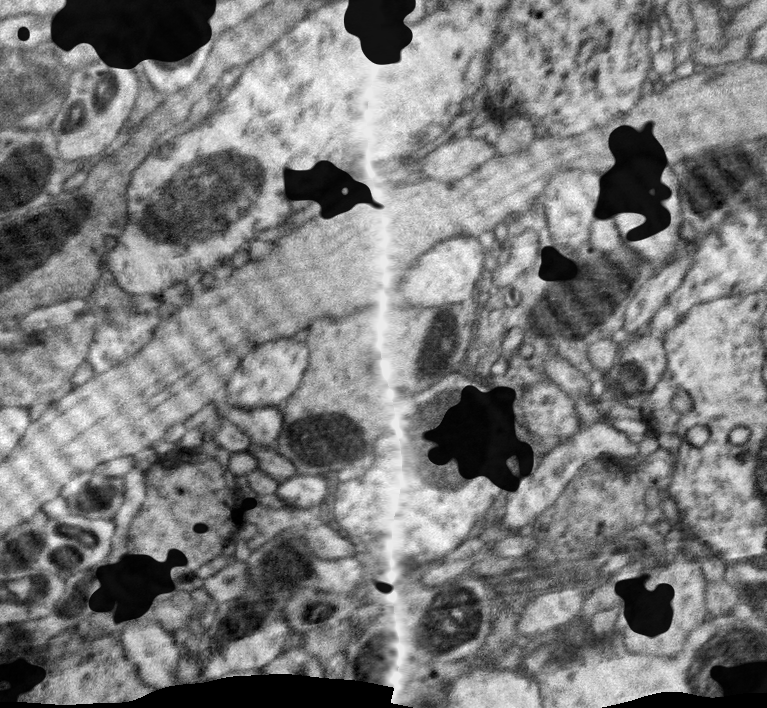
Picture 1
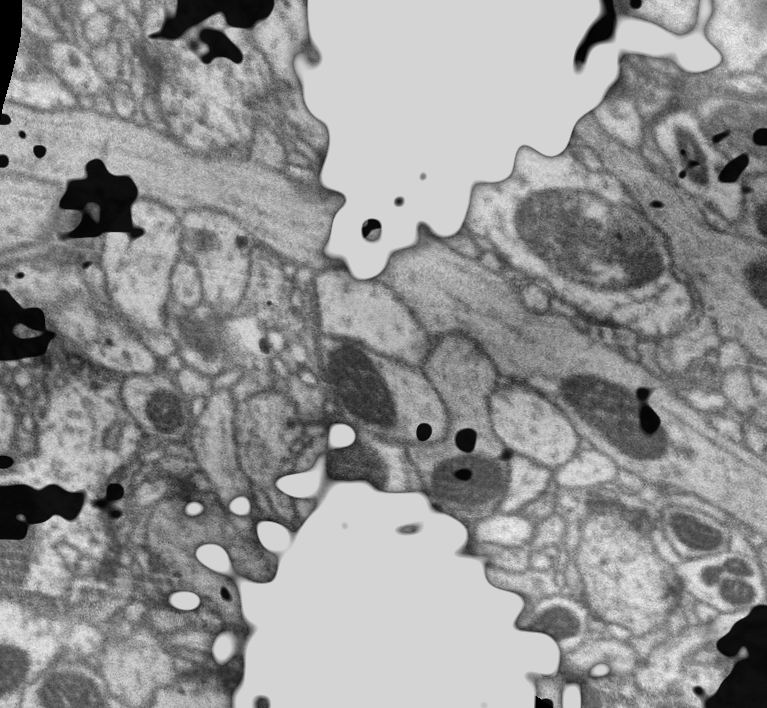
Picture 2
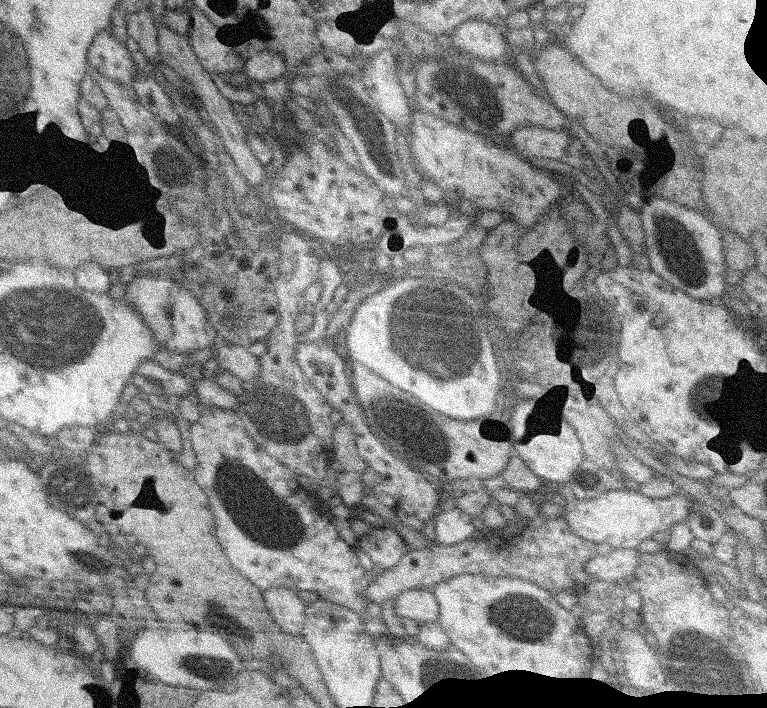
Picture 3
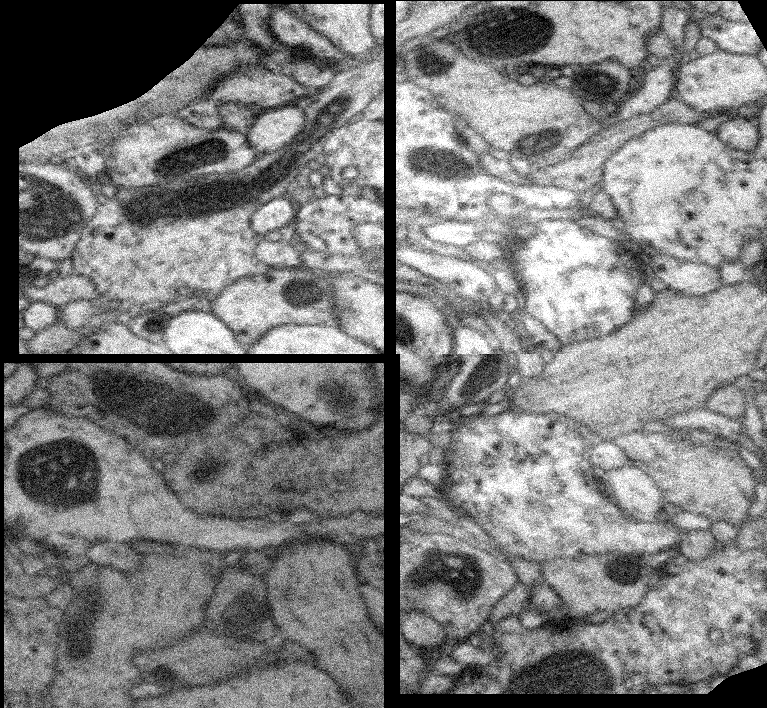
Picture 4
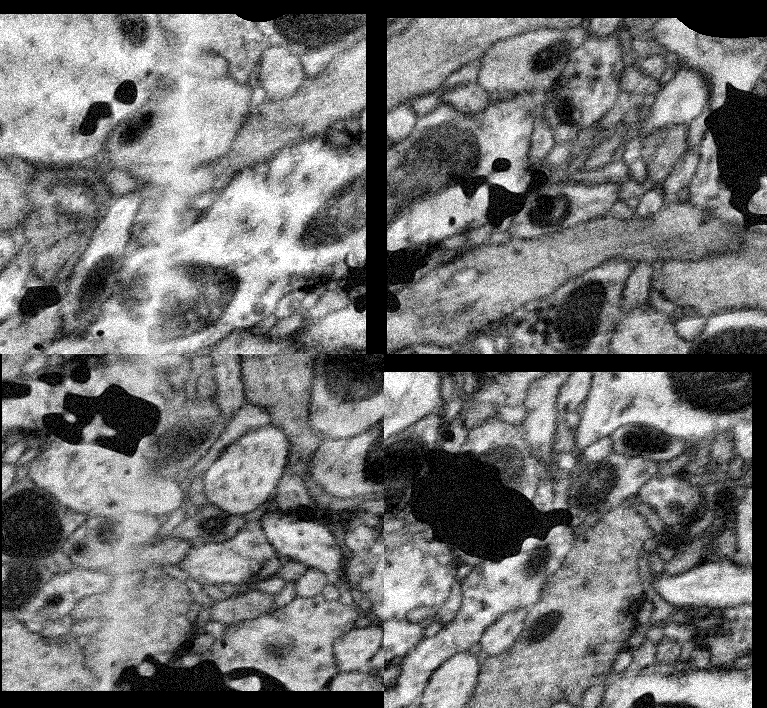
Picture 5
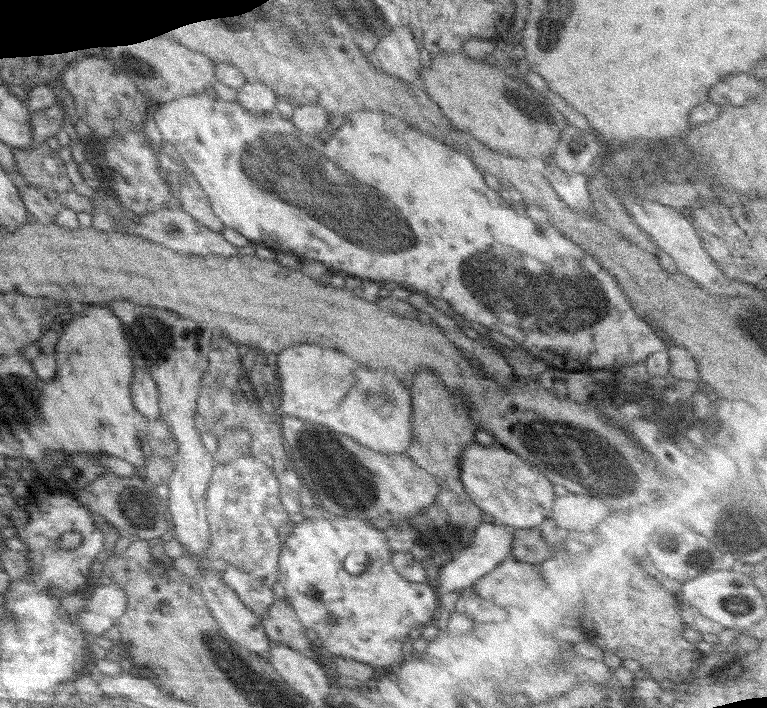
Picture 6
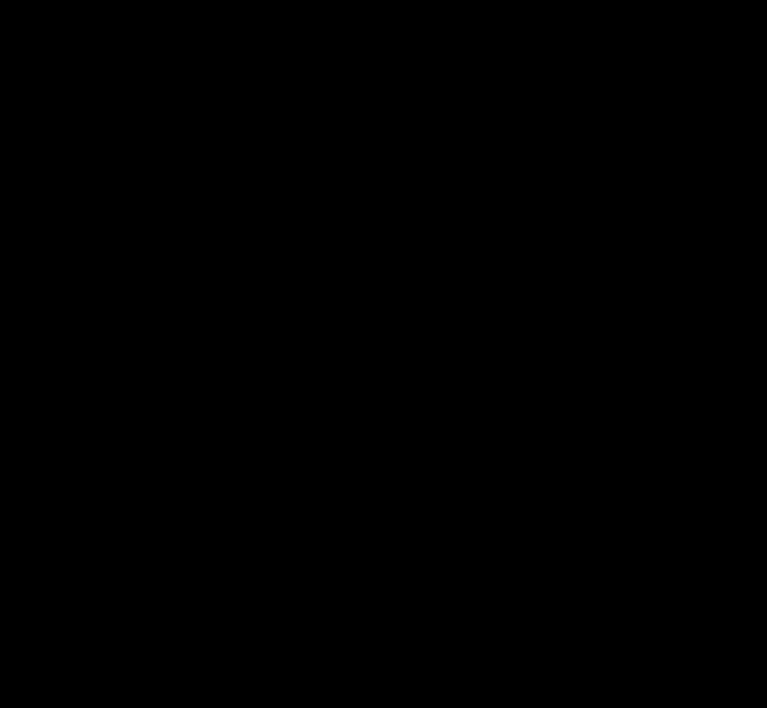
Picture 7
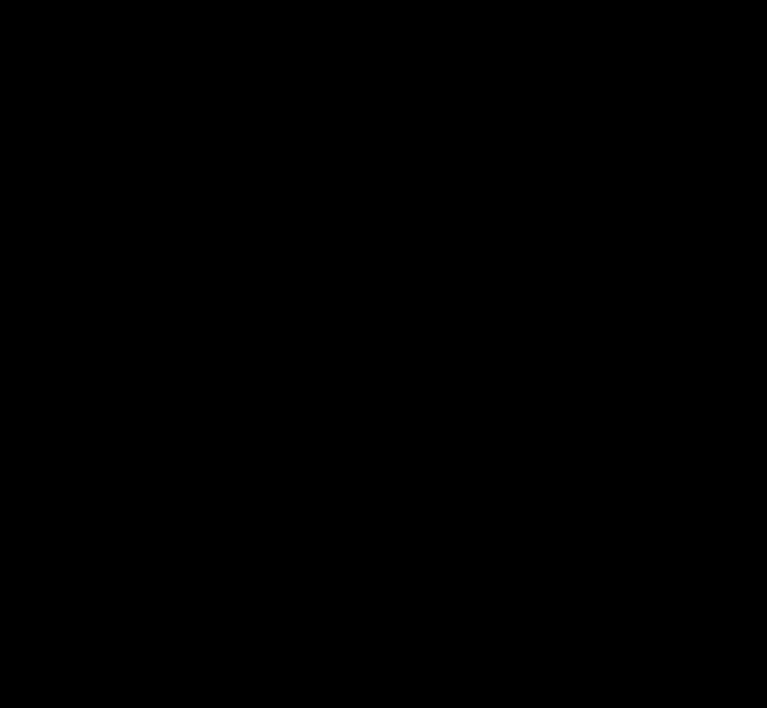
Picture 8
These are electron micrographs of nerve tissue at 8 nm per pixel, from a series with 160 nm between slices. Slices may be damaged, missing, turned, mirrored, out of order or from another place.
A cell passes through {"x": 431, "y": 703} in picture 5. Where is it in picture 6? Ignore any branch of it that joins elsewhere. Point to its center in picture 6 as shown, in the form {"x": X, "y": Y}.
{"x": 301, "y": 672}

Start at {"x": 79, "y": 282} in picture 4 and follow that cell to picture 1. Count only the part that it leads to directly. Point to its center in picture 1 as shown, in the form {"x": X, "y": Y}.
{"x": 323, "y": 541}

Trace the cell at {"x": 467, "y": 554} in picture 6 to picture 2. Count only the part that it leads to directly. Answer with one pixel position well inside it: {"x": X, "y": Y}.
{"x": 527, "y": 480}

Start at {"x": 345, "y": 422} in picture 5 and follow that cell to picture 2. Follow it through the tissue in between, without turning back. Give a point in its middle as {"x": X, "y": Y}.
{"x": 353, "y": 307}

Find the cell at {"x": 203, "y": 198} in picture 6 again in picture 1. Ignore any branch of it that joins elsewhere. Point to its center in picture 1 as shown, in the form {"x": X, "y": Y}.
{"x": 515, "y": 133}

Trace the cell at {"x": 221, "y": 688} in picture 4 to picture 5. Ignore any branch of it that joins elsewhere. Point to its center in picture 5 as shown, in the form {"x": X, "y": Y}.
{"x": 45, "y": 51}

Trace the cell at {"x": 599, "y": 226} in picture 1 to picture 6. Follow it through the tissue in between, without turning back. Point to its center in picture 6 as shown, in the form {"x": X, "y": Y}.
{"x": 145, "y": 392}

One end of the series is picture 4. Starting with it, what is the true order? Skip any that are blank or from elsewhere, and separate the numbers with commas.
4, 3, 5, 6, 2, 1

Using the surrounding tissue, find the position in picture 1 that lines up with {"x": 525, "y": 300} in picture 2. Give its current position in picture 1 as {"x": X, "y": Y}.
{"x": 266, "y": 257}

